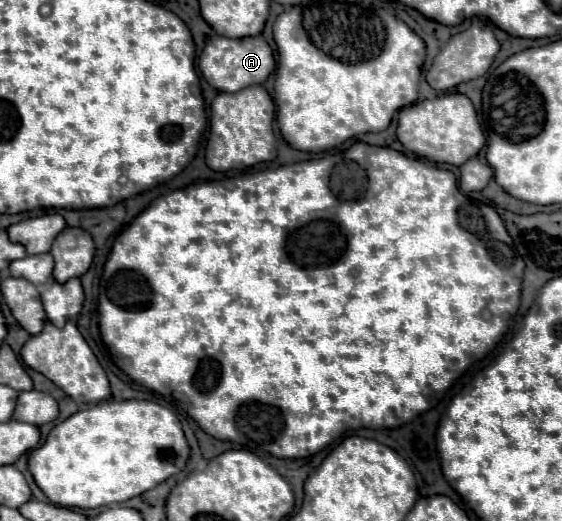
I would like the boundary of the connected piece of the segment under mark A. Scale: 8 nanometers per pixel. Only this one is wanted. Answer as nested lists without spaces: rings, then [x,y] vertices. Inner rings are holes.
[[[212,36],[200,58],[198,58],[198,68],[202,72],[202,76],[206,78],[206,82],[222,92],[238,92],[246,86],[252,84],[262,84],[274,70],[276,62],[274,62],[274,54],[272,48],[268,46],[268,42],[262,36],[254,36],[254,38],[240,38],[240,40],[232,40],[232,38],[224,38],[224,36]]]

